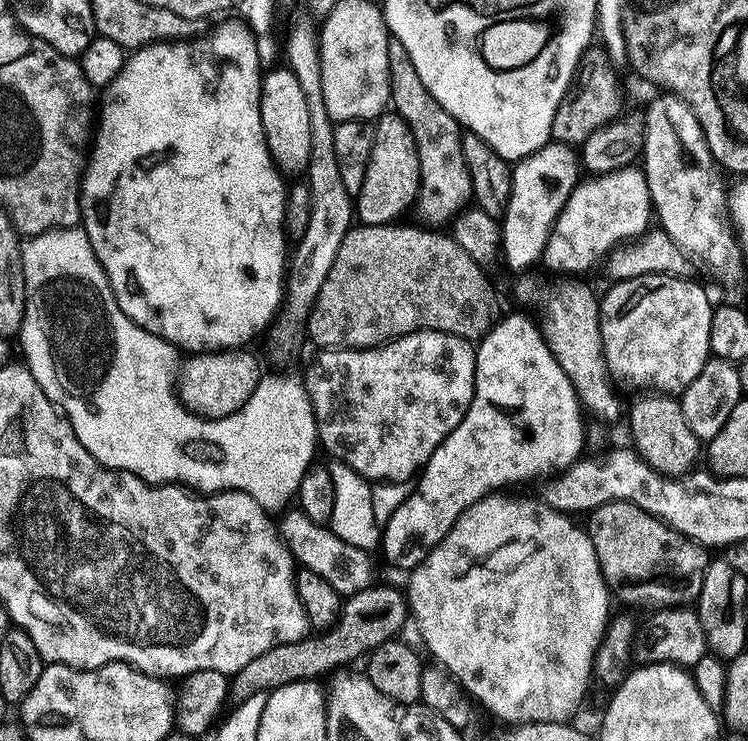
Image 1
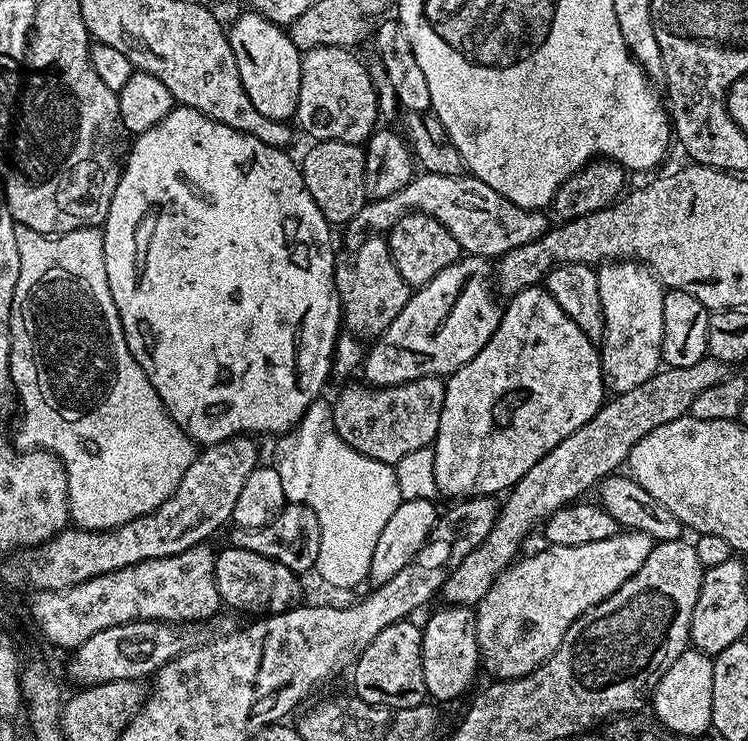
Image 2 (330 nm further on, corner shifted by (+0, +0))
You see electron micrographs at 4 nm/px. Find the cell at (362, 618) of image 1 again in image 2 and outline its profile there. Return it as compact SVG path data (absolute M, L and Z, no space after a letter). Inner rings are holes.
M705 358L694 362L694 366L681 368L661 367L642 386L634 386L634 390L615 393L605 399L598 414L590 418L574 434L562 438L554 450L546 453L541 460L534 462L526 474L503 497L496 513L496 521L486 534L482 546L474 546L456 569L446 578L442 589L443 603L475 606L508 568L521 555L520 543L528 536L532 527L539 525L545 518L552 516L559 508L579 501L583 492L597 487L606 476L613 475L616 468L627 461L630 450L636 443L656 430L658 426L666 426L666 422L674 422L674 418L682 418L691 413L694 398L708 390L710 386L718 386L730 375L729 365L721 360ZM613 399L613 400L612 400ZM509 495L509 496L508 496ZM508 496L508 497L507 497ZM520 552L520 553L519 553Z

